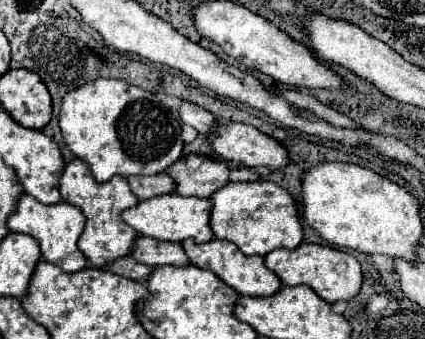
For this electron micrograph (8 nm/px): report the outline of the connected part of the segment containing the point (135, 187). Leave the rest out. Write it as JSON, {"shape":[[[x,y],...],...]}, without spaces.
{"shape":[[[166,173],[158,175],[130,175],[128,185],[138,199],[148,199],[174,191],[174,181]]]}

